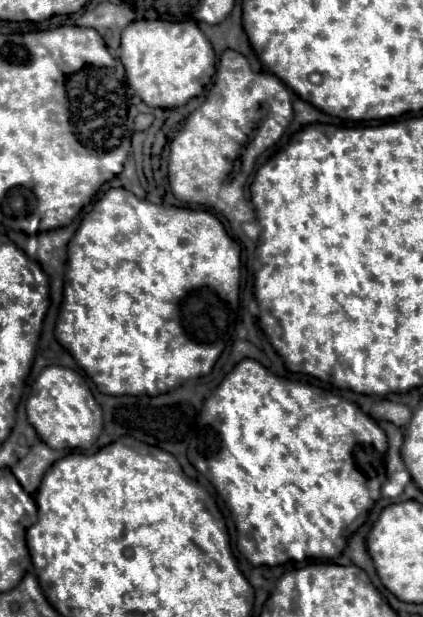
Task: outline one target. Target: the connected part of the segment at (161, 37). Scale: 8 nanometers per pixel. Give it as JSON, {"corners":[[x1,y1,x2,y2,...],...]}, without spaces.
{"corners":[[136,20,136,22,128,24,128,26,122,30,120,49,120,60,125,68,126,84,136,92,148,106,152,106,152,108,176,108,176,106,184,106,190,98,198,96,198,94,204,90,204,86,210,82,210,78,212,78,212,74,214,74,214,60,216,60,216,56,214,56,212,44,210,44,208,38,200,32,200,28,198,28,196,22,176,22,176,24,174,24,174,22,164,22,164,20]]}

